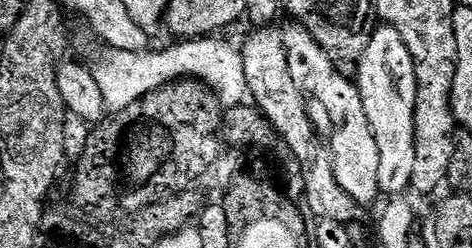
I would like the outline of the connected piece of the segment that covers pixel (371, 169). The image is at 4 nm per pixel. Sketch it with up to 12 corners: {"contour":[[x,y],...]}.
{"contour":[[292,20],[290,76],[362,208],[381,197],[378,140],[355,81]]}

